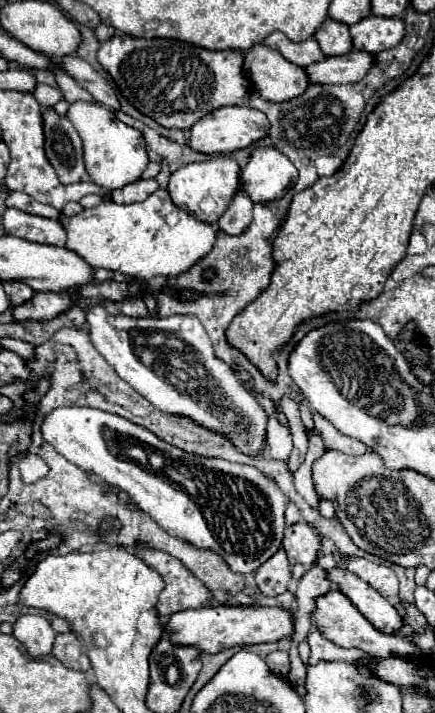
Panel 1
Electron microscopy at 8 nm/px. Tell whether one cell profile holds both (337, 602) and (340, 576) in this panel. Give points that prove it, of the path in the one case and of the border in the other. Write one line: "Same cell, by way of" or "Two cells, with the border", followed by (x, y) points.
Two cells, with the border (334, 588), (340, 589), (377, 631), (385, 633), (385, 635), (398, 634)

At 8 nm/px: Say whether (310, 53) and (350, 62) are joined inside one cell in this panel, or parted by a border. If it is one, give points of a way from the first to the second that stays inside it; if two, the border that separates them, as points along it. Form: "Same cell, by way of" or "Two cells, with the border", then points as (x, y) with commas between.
Two cells, with the border (305, 68), (307, 68), (309, 65), (318, 63), (319, 61), (324, 61), (328, 56)

